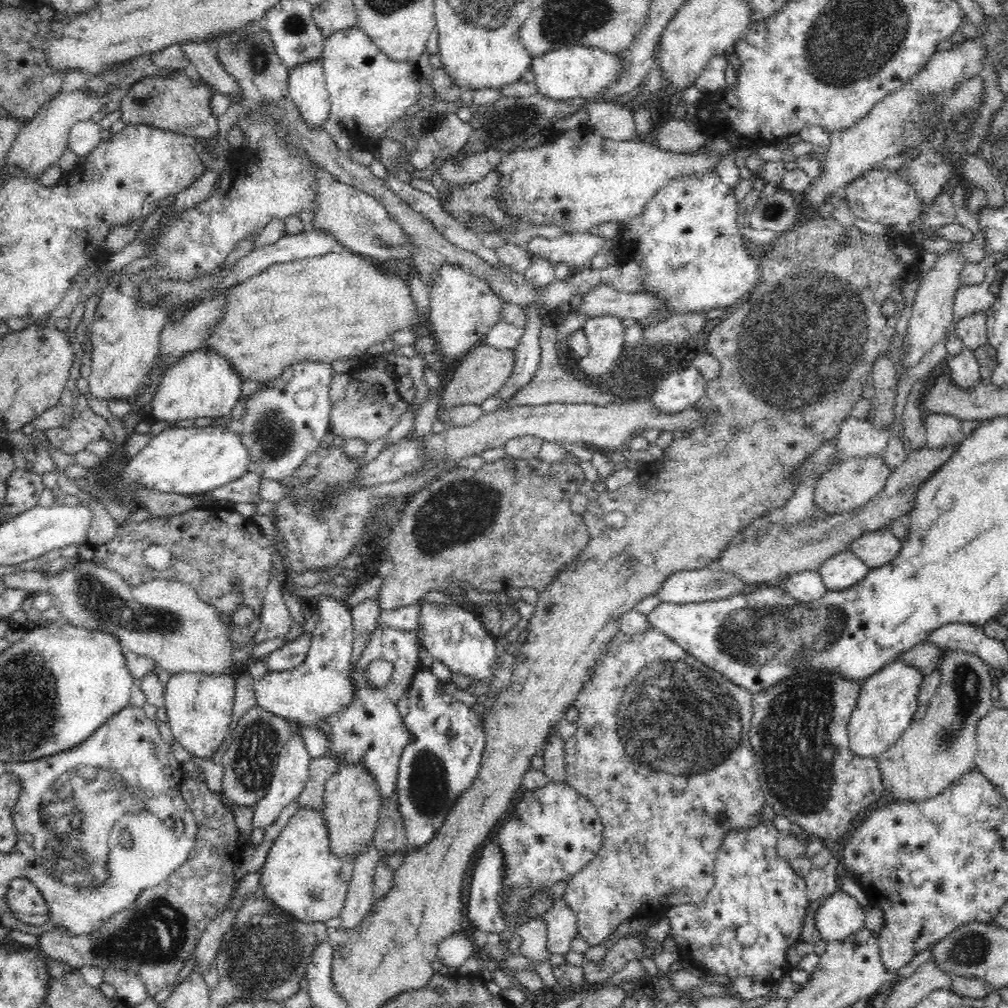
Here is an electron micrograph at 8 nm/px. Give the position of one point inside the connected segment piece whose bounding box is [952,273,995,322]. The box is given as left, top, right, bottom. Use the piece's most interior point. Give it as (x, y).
(969, 299)

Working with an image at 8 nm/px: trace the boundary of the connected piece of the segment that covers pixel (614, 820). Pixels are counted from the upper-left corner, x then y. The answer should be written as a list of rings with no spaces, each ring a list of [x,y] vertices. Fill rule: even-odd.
[[[648,627],[642,634],[627,635],[618,631],[610,641],[609,647],[600,655],[593,666],[593,673],[584,681],[581,691],[577,694],[574,707],[578,709],[580,718],[577,722],[576,733],[564,742],[565,748],[565,782],[587,798],[595,807],[604,825],[602,844],[598,854],[580,870],[567,880],[563,894],[563,901],[574,910],[578,920],[579,936],[590,945],[597,947],[616,932],[624,920],[636,916],[650,918],[658,910],[660,914],[671,907],[681,904],[698,904],[708,898],[710,890],[715,884],[716,854],[724,836],[735,829],[752,828],[762,822],[765,798],[755,769],[754,750],[748,740],[748,730],[754,714],[753,694],[728,680],[723,674],[706,666],[694,655],[686,652],[678,643],[652,627]],[[676,734],[680,734],[682,746],[676,744]]]

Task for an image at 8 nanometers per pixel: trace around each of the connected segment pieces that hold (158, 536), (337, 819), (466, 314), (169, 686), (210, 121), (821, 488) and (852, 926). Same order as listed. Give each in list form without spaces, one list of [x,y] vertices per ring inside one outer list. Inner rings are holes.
[[[221,503],[166,518],[150,516],[141,522],[118,526],[112,540],[94,549],[92,561],[116,572],[130,586],[138,586],[155,578],[188,583],[202,601],[215,606],[219,619],[230,626],[231,647],[238,649],[248,646],[259,629],[261,608],[270,584],[274,551],[274,545],[266,538],[260,525]],[[160,543],[170,550],[173,559],[170,569],[164,571],[150,568],[142,554],[148,546]],[[238,604],[250,606],[255,613],[253,623],[239,629],[232,623],[232,613]]]
[[[342,764],[326,780],[323,801],[325,806],[321,813],[329,832],[332,852],[340,858],[342,856],[355,858],[366,844],[373,842],[383,805],[374,777],[361,764]]]
[[[455,264],[440,266],[440,272],[432,279],[429,287],[428,325],[432,328],[436,354],[441,364],[448,364],[482,343],[490,327],[503,320],[501,306],[506,302],[494,294],[485,280],[472,276],[469,270]]]
[[[181,672],[171,675],[165,684],[165,708],[168,724],[176,741],[193,756],[211,759],[223,746],[232,722],[235,702],[232,674]]]
[[[171,71],[168,77],[147,77],[135,83],[121,99],[121,119],[127,126],[150,125],[189,137],[218,138],[218,119],[212,114],[213,90],[204,81]]]
[[[866,456],[866,458],[846,459],[824,472],[816,484],[814,503],[829,515],[849,513],[866,505],[870,500],[882,493],[888,477],[893,473],[880,456]]]
[[[843,891],[826,898],[816,914],[816,926],[826,942],[852,937],[865,928],[865,921],[865,908]]]

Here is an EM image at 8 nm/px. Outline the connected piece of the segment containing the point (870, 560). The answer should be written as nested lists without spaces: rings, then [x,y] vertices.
[[[888,528],[862,534],[860,538],[848,544],[848,548],[856,557],[862,560],[868,568],[880,568],[890,564],[901,549],[901,540],[896,538]]]

